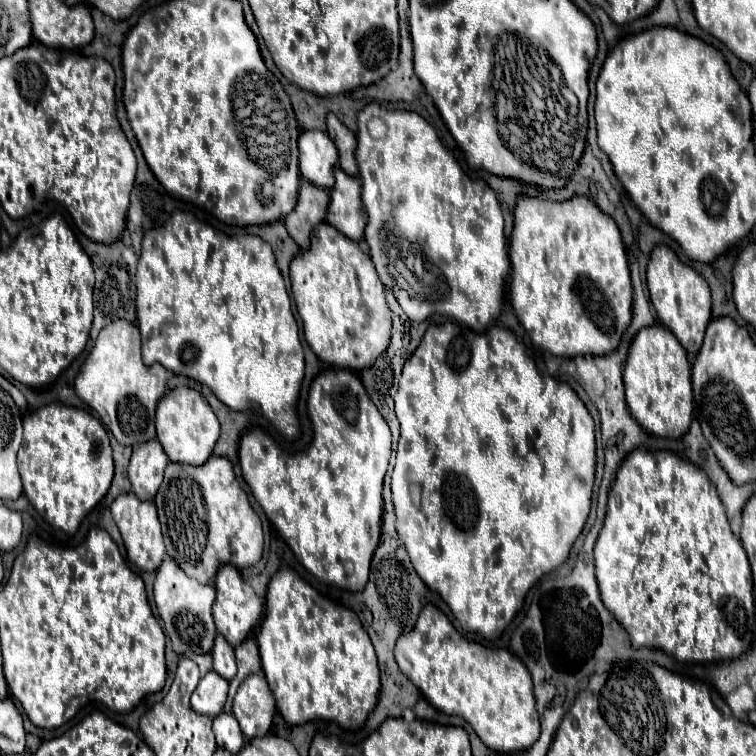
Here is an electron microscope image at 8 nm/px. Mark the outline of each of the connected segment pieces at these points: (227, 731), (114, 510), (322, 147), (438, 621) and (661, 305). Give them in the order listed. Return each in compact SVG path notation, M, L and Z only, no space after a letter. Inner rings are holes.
M225 711L213 719L213 733L215 733L217 745L231 751L233 755L237 755L245 743L237 719Z
M123 493L111 503L111 515L115 525L121 531L129 561L145 571L155 571L163 561L165 545L163 545L163 533L161 533L157 507L153 505L153 501L141 501L135 493Z
M317 129L303 131L299 137L299 171L301 177L317 187L329 189L333 185L331 167L337 165L337 147L327 133Z
M433 603L423 607L413 631L397 639L395 661L433 707L465 719L489 749L515 753L537 741L539 713L533 683L521 659L507 649L487 649L463 639Z
M657 245L651 251L647 265L647 287L659 323L665 325L689 353L699 353L707 323L711 321L711 293L707 281L689 265L685 265L673 249L667 245Z

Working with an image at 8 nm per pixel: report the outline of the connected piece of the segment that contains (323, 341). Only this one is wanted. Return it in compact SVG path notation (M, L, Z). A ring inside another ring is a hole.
M321 223L311 233L309 249L303 249L293 257L289 265L289 277L297 313L303 321L303 333L313 353L321 361L341 369L359 371L371 367L389 345L389 307L385 301L385 287L379 281L375 267L363 247L357 241L345 237L341 231Z

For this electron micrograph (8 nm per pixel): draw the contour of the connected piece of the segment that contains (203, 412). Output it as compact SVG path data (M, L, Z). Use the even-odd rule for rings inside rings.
M181 385L169 391L157 405L155 421L157 421L157 439L161 441L169 461L203 465L211 457L213 445L219 439L219 421L209 403L193 387Z

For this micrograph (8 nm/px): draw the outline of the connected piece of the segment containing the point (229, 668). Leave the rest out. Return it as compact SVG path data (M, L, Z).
M217 635L215 637L215 645L211 651L213 657L213 669L223 677L223 679L233 679L235 677L235 655L233 655L233 647L225 641L225 637Z

